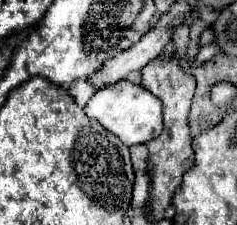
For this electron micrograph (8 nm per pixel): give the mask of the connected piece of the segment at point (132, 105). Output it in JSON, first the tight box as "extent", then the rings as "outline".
{"extent":[84,81,162,145],"outline":[[[118,81],[116,85],[106,85],[104,89],[96,91],[88,105],[84,107],[86,115],[90,119],[98,119],[102,127],[112,131],[124,145],[140,145],[156,139],[162,131],[162,111],[160,111],[160,99],[156,99],[148,89],[142,85],[134,85],[130,81]]]}

